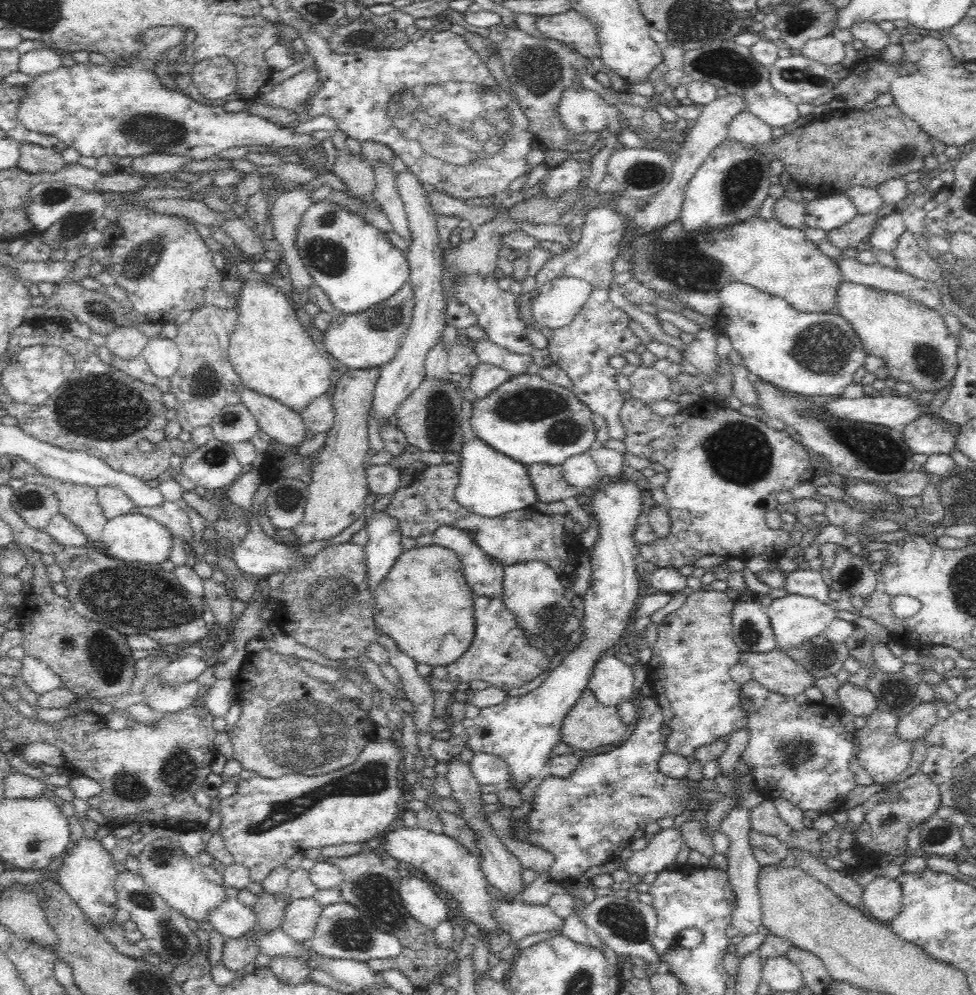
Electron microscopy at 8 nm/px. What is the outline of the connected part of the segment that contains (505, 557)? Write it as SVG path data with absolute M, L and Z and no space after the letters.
M440 463L439 465L429 465L426 470L415 475L414 480L407 487L399 487L392 494L392 499L385 510L388 516L396 519L398 529L403 537L416 539L418 536L433 533L437 528L449 526L466 531L474 537L476 544L492 559L498 560L504 566L511 566L520 562L538 560L546 562L556 573L560 574L560 579L564 584L572 582L572 575L577 570L578 560L572 552L572 546L566 542L568 540L567 529L565 528L565 515L544 515L543 513L532 513L528 509L505 512L496 517L485 517L473 513L460 506L455 499L455 488L458 482L459 467L452 464Z

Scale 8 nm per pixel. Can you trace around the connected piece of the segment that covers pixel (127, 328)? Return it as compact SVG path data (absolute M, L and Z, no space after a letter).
M118 324L105 335L105 345L114 356L130 359L143 351L149 337L144 335L137 327L130 324Z

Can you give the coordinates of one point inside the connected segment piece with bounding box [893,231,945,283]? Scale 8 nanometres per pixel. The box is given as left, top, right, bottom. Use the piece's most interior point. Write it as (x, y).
(913, 258)

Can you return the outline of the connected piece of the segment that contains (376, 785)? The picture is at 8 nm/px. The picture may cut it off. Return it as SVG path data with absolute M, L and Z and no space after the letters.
M380 738L367 744L354 764L326 774L300 773L271 779L252 776L237 782L234 794L219 799L221 824L217 830L226 851L234 857L234 863L249 870L252 882L262 882L274 869L285 865L292 856L310 849L322 849L351 843L366 844L374 837L387 833L398 824L404 807L396 777L402 759L400 749L394 747L398 740Z

